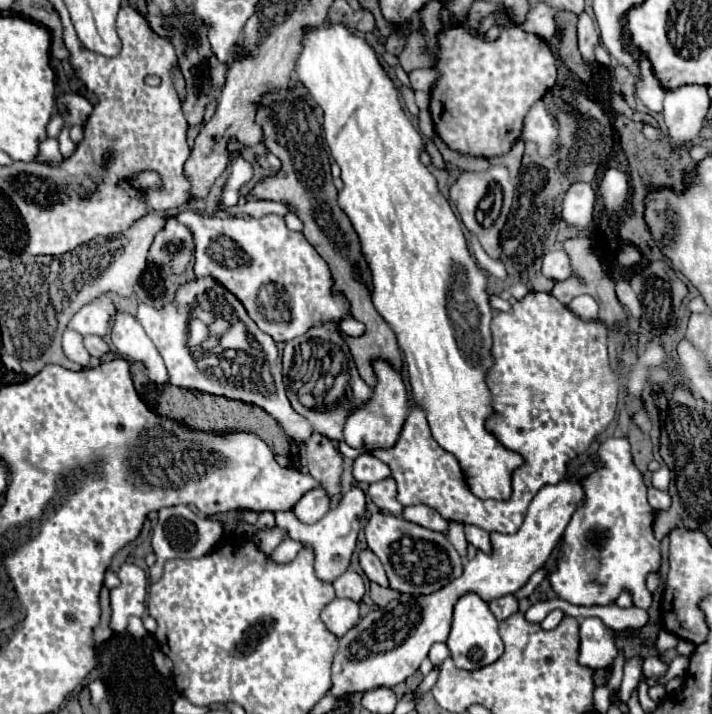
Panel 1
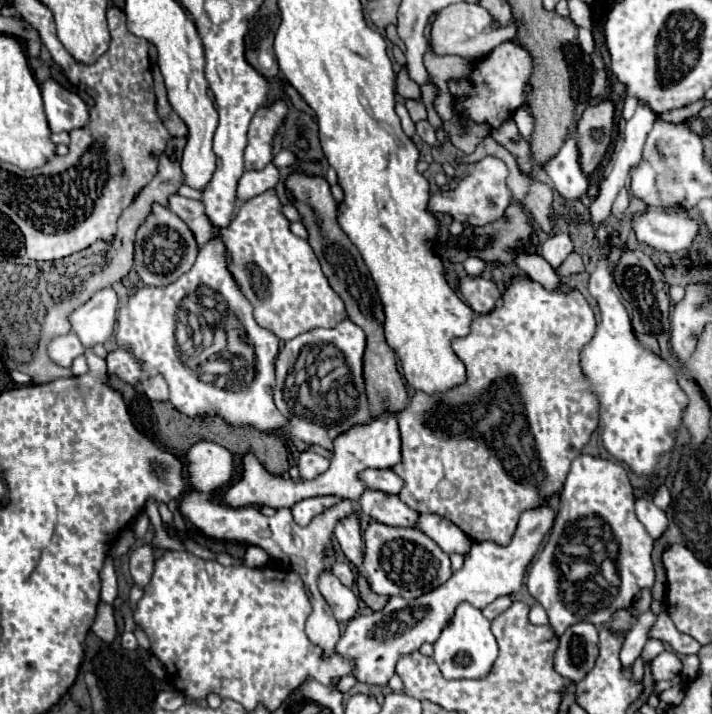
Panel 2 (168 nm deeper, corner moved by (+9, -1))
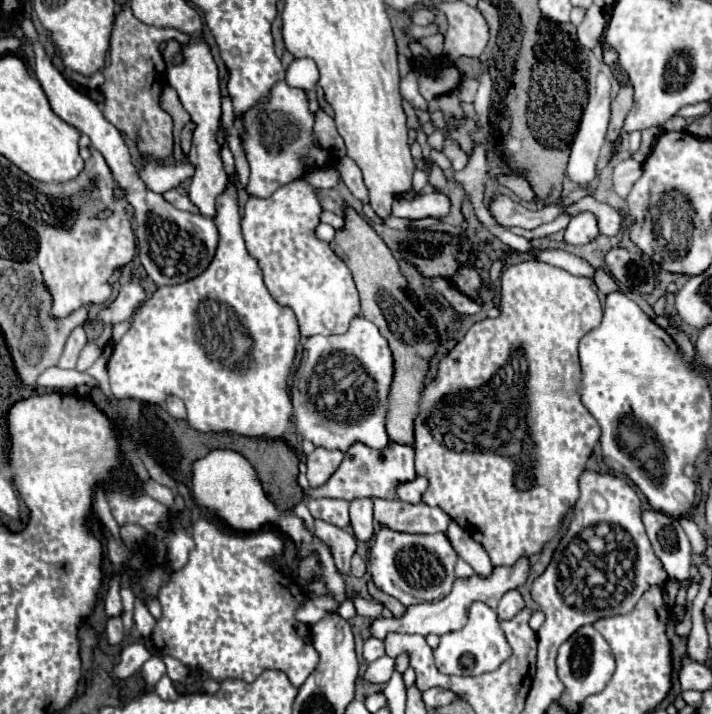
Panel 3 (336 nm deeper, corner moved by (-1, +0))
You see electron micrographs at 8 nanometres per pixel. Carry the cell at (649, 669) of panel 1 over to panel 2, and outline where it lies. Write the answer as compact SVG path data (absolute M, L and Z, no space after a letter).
M664 651L652 661L652 675L656 681L660 679L672 681L676 675L680 675L680 671L682 671L682 661L672 651Z

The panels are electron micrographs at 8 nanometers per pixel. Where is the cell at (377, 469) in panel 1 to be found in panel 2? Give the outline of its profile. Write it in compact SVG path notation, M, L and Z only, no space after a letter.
M390 469L390 471L364 471L362 481L370 489L378 489L390 495L398 495L400 489L404 487L404 481Z

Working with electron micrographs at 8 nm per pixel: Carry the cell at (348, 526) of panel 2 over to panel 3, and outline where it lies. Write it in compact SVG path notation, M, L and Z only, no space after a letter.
M358 498L350 502L350 526L356 540L370 542L374 536L374 518L372 518L372 500Z

